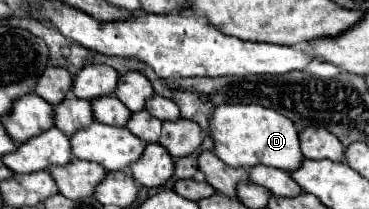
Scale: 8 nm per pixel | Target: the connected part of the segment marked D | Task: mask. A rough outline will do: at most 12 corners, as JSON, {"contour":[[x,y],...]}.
{"contour":[[261,104],[209,114],[213,152],[229,166],[291,172],[295,124]]}

